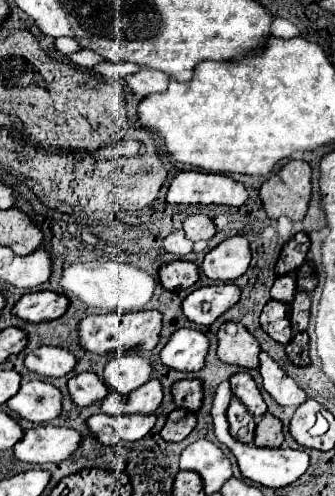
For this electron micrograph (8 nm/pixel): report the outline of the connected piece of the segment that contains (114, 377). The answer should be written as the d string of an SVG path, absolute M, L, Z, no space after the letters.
M122 355L106 363L104 369L104 381L118 389L122 395L132 393L140 385L144 385L150 379L152 367L150 363L140 355Z

